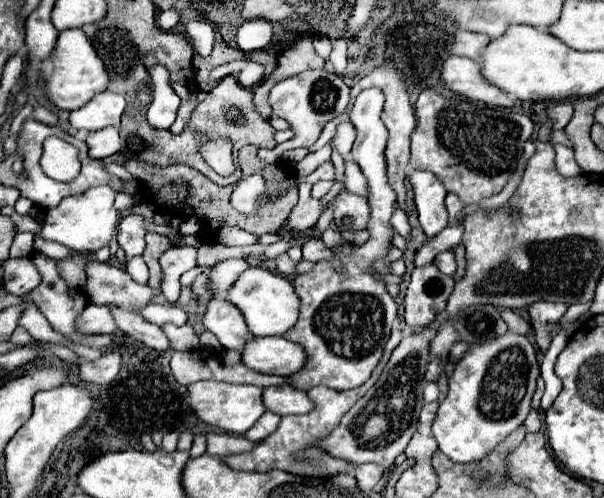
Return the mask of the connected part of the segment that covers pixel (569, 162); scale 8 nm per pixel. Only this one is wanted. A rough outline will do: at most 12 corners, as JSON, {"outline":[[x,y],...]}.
{"outline":[[553,145],[557,151],[557,171],[563,177],[581,175],[573,159],[573,149]]}

